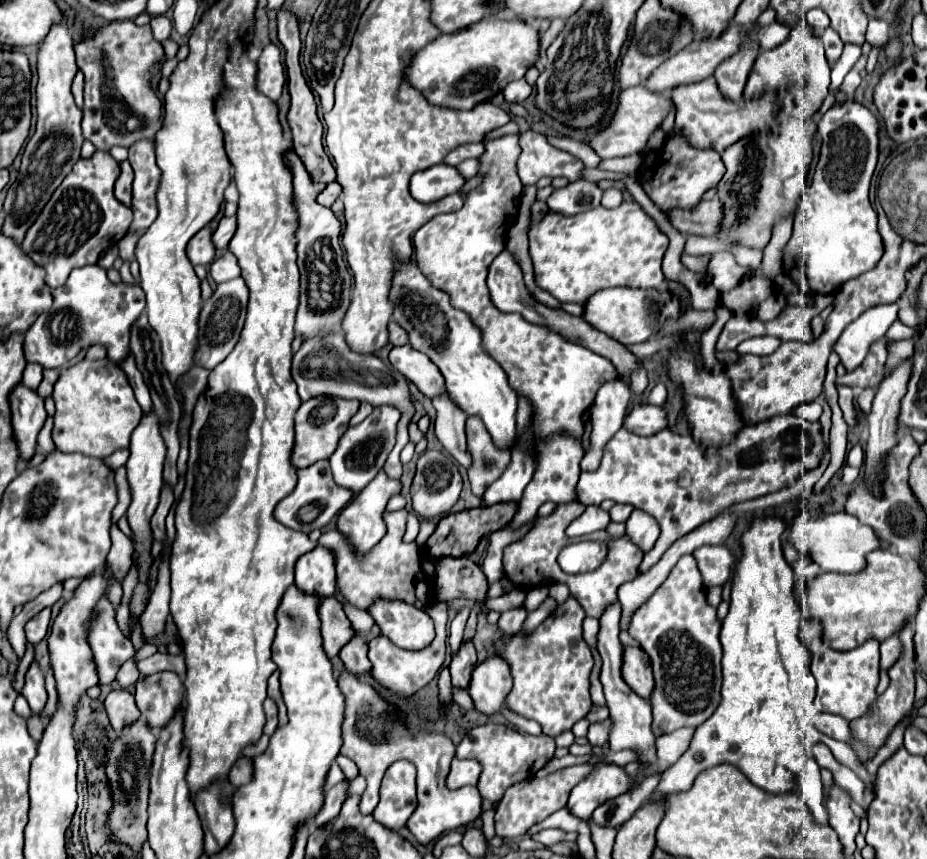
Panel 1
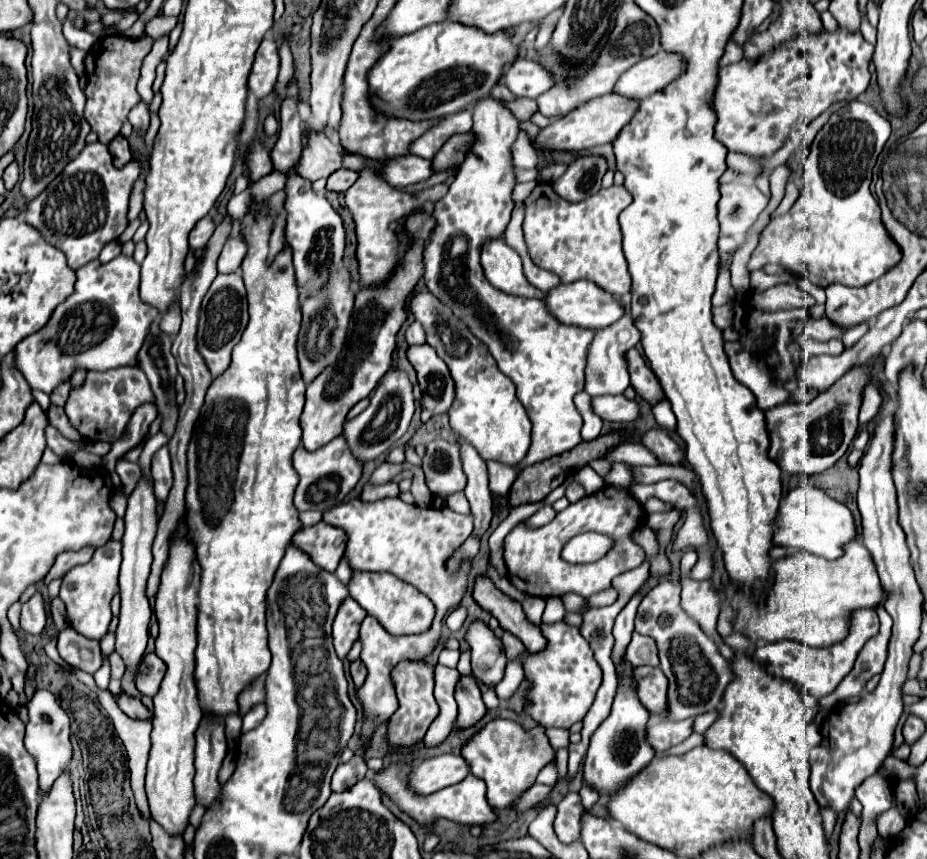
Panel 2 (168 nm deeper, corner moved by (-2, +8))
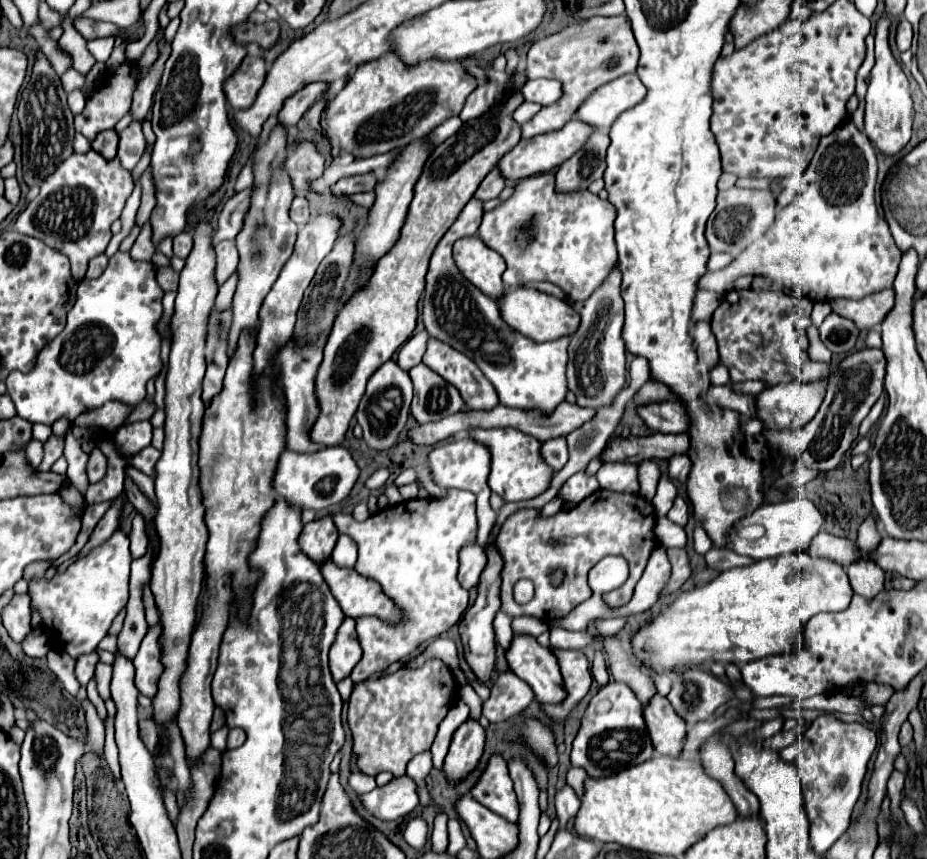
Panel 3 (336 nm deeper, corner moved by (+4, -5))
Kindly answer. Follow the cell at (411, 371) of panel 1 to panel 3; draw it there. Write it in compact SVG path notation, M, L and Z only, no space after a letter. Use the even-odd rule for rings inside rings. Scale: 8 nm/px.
M415 365L409 375L415 385L411 413L417 423L439 421L439 415L459 413L463 409L465 401L461 393L449 381L435 375L427 365Z

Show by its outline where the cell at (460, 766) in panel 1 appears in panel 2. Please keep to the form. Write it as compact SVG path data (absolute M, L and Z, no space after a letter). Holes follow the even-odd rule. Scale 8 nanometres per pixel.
M441 754L423 760L411 770L409 784L417 794L433 794L441 788L461 782L469 774L469 764L463 756Z

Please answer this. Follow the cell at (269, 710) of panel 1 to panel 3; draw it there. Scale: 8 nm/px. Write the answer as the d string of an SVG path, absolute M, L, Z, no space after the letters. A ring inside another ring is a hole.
M231 729L227 735L227 749L235 749L241 747L245 743L245 733L243 729Z

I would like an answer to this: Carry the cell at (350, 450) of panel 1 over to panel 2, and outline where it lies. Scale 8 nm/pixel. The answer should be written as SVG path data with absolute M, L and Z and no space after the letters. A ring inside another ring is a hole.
M391 370L381 380L381 384L375 388L375 392L371 394L371 404L359 416L345 422L343 438L345 438L351 454L361 464L385 456L393 448L393 444L407 432L409 422L411 422L413 412L415 412L413 402L415 402L413 400L413 388L411 388L411 382L407 380L405 372Z

